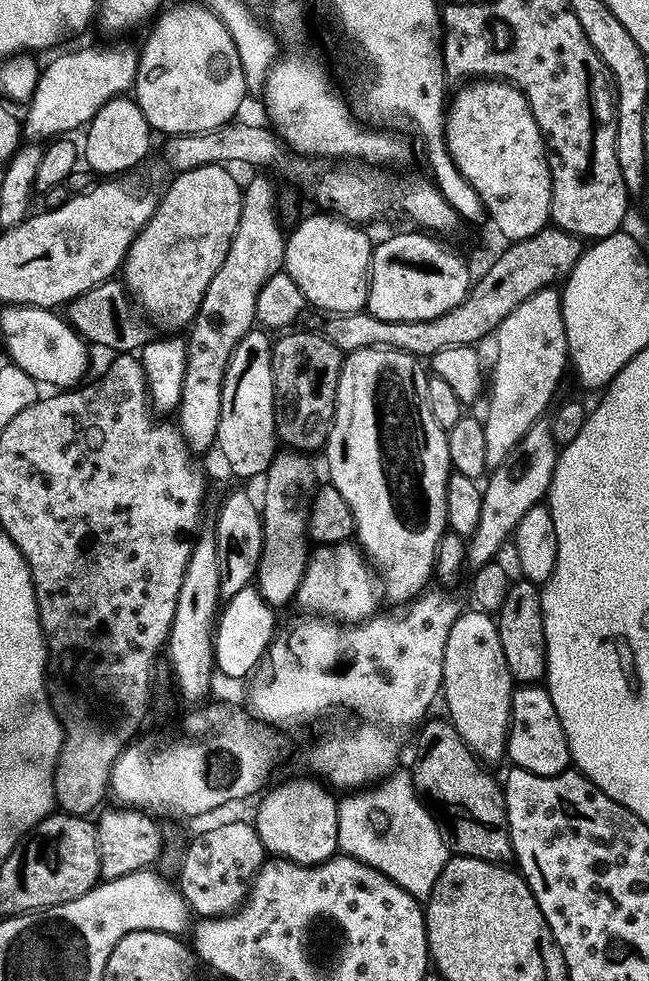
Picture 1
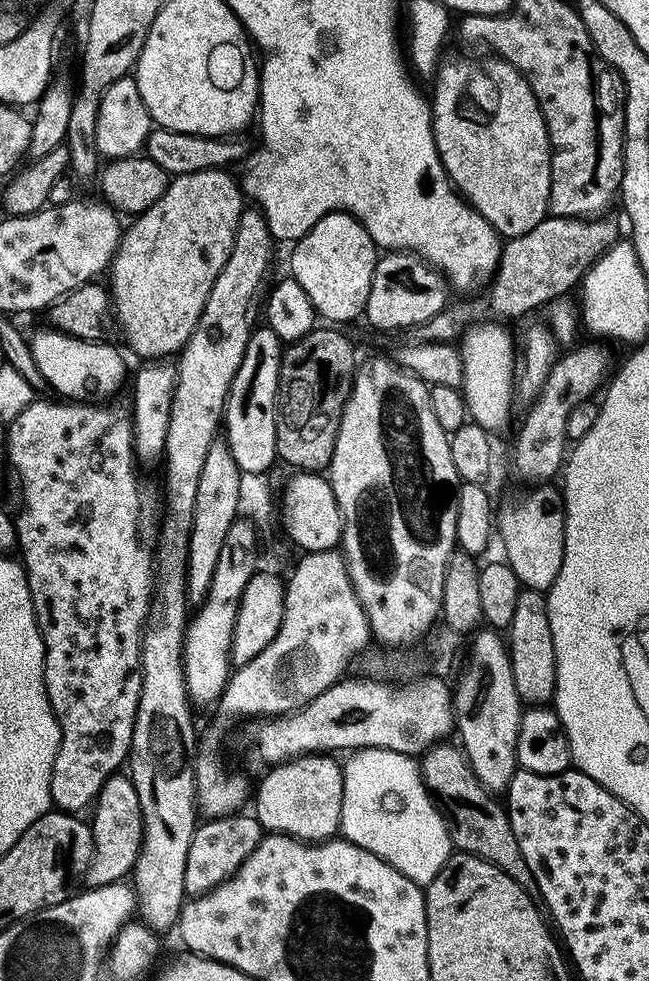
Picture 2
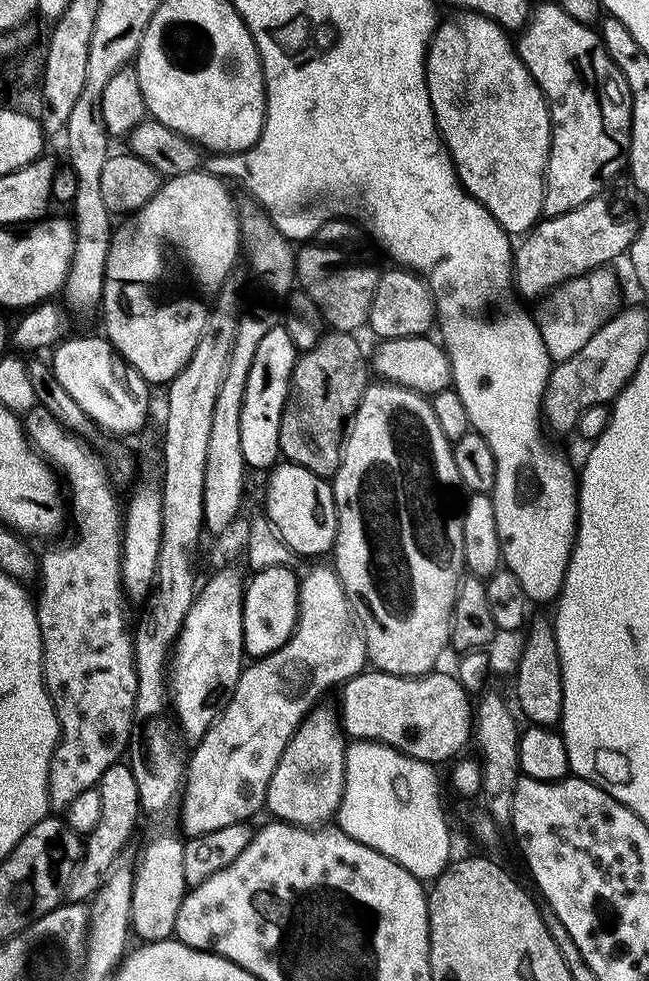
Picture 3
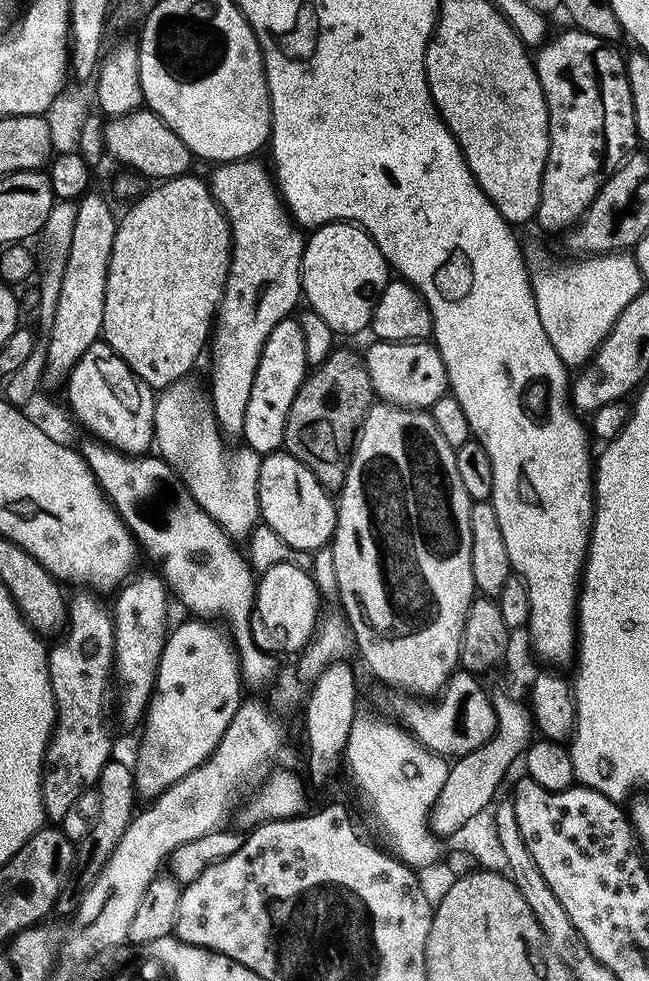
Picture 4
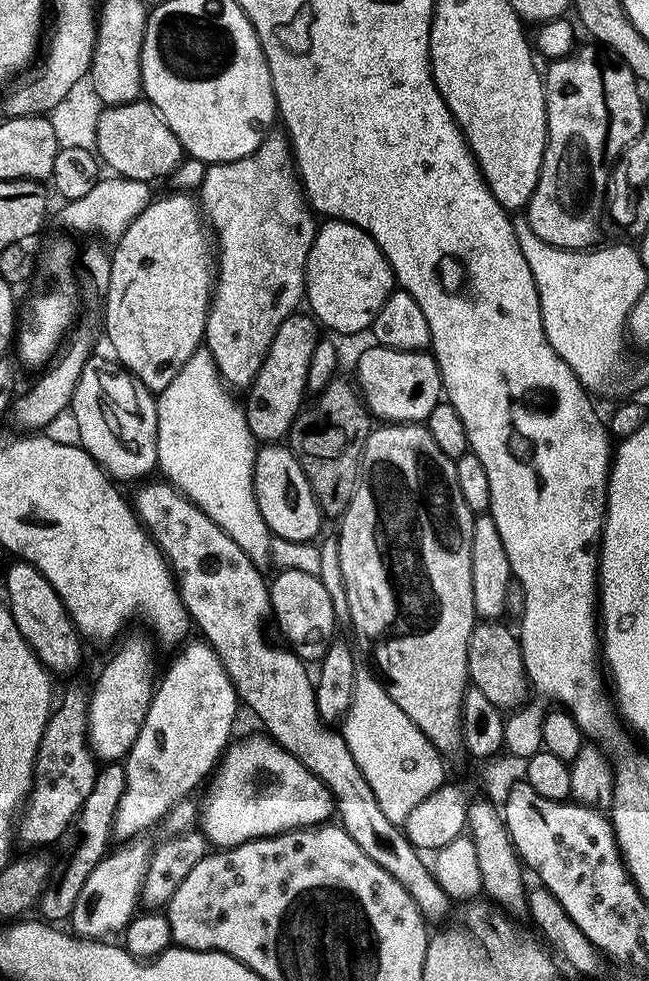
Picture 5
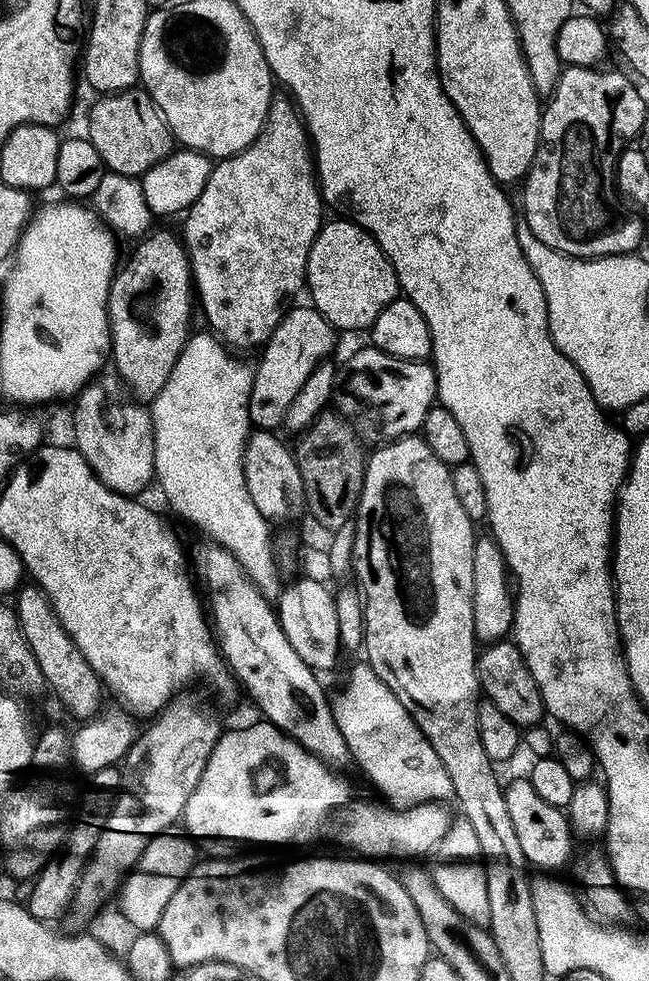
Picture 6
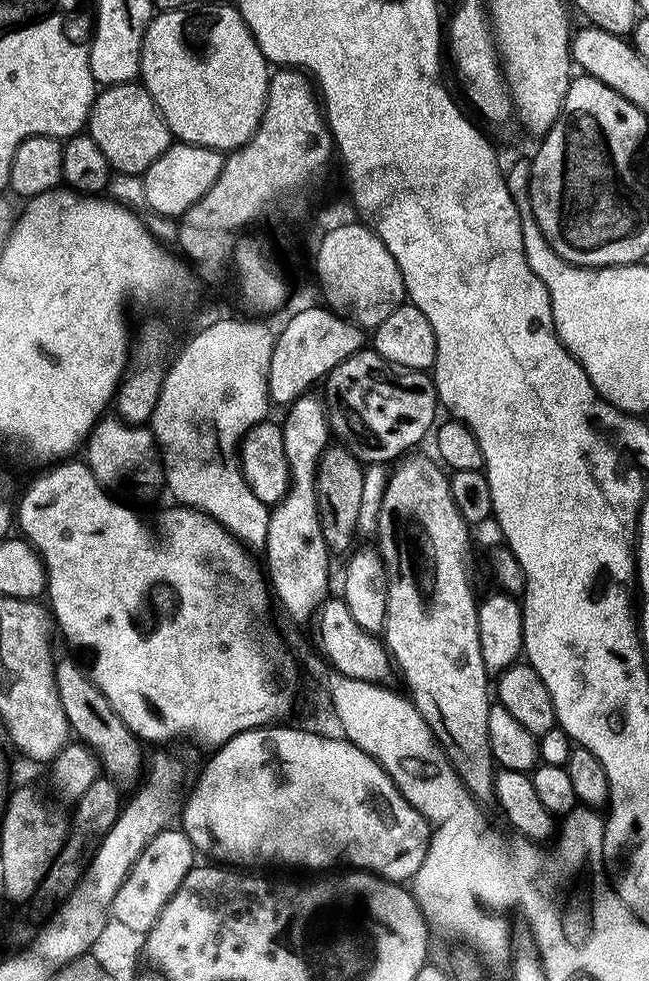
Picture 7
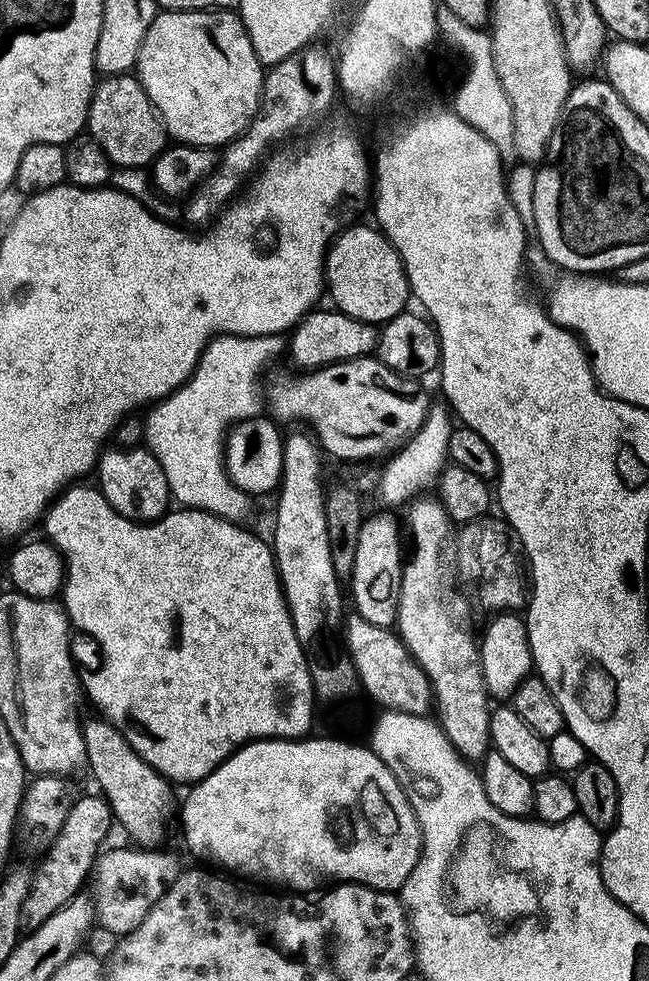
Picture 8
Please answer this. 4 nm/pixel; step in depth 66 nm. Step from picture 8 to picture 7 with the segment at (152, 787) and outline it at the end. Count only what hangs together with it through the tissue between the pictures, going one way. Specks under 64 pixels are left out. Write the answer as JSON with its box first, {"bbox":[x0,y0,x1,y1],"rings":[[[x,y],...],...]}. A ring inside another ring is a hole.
{"bbox":[56,658,146,785],"rings":[[[60,658],[56,660],[56,685],[62,710],[66,710],[71,735],[79,743],[91,748],[100,762],[103,775],[111,780],[113,785],[135,785],[141,779],[142,769],[146,764],[146,752],[145,756],[143,752],[145,749],[126,726],[126,722],[122,722],[118,714],[114,714],[110,702],[106,702],[102,690],[98,690],[91,675],[85,669],[83,672],[74,661]]]}

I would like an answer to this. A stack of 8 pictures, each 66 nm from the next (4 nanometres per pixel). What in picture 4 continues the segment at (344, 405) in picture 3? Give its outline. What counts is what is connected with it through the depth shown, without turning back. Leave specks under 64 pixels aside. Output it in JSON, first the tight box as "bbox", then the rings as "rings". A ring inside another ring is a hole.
{"bbox":[284,347,374,490],"rings":[[[337,347],[323,362],[315,365],[305,375],[298,394],[294,394],[294,402],[284,427],[284,444],[290,446],[290,451],[298,462],[302,462],[318,478],[323,488],[339,490],[344,485],[348,473],[350,445],[356,439],[356,433],[364,422],[364,414],[374,403],[374,393],[370,374],[366,370],[361,353],[351,352],[348,348]]]}

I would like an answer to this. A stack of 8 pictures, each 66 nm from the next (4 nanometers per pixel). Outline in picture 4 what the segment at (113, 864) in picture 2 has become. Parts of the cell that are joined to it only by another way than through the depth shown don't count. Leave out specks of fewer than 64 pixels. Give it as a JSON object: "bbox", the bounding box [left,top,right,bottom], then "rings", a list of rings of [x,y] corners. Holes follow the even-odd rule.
{"bbox":[54,758,137,918],"rings":[[[119,758],[107,760],[102,766],[102,774],[96,779],[94,795],[100,801],[96,804],[96,821],[92,824],[92,837],[84,848],[84,857],[77,859],[74,864],[74,874],[69,875],[60,889],[58,898],[54,902],[54,912],[64,918],[71,917],[79,906],[80,896],[87,890],[96,876],[104,868],[104,861],[108,860],[119,839],[126,833],[126,828],[137,811],[136,773],[131,763],[123,764]]]}

